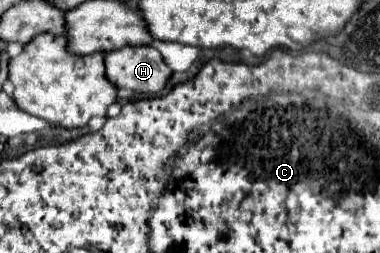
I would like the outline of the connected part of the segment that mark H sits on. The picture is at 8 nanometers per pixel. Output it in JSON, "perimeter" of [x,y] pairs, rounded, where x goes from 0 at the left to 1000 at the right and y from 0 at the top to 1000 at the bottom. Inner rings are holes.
{"perimeter":[[[332,182],[284,206],[274,245],[279,300],[305,348],[332,348],[363,372],[421,364],[453,300],[453,277],[432,253],[426,213],[405,182]]]}

